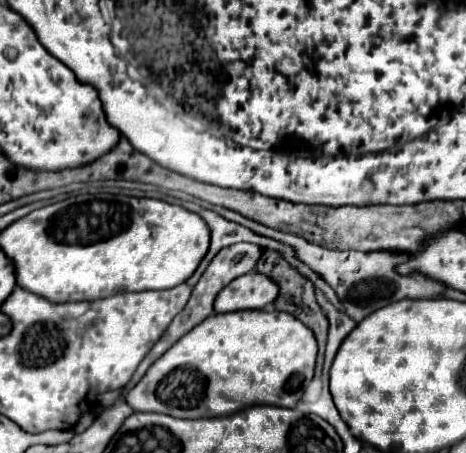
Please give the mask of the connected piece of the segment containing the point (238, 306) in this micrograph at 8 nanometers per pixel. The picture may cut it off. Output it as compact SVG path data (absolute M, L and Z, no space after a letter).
M247 273L233 279L225 285L215 299L215 313L229 311L245 311L245 309L265 309L271 305L273 297L277 297L277 285L269 281L269 277L261 277L259 273Z

